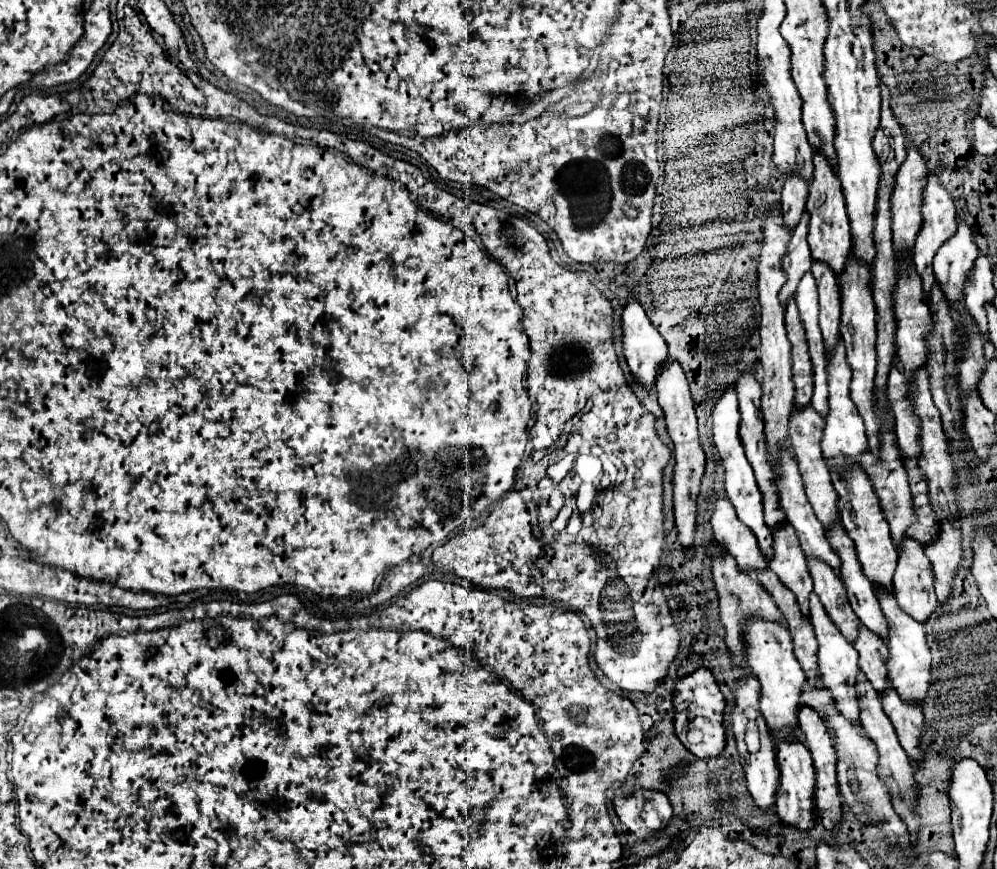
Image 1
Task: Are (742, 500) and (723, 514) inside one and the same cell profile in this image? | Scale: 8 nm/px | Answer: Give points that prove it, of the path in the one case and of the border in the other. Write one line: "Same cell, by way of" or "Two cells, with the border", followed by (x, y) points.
Two cells, with the border (725, 495), (736, 510), (738, 519), (752, 530), (760, 544), (761, 552), (764, 552), (768, 559)

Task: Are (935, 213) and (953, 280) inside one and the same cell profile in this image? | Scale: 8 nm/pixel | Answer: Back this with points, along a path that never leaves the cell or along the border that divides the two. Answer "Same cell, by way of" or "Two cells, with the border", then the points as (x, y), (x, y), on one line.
Two cells, with the border (935, 280), (935, 275), (933, 272), (933, 258), (936, 256), (937, 250), (949, 238), (953, 237), (953, 234), (956, 232), (957, 229), (957, 218)

